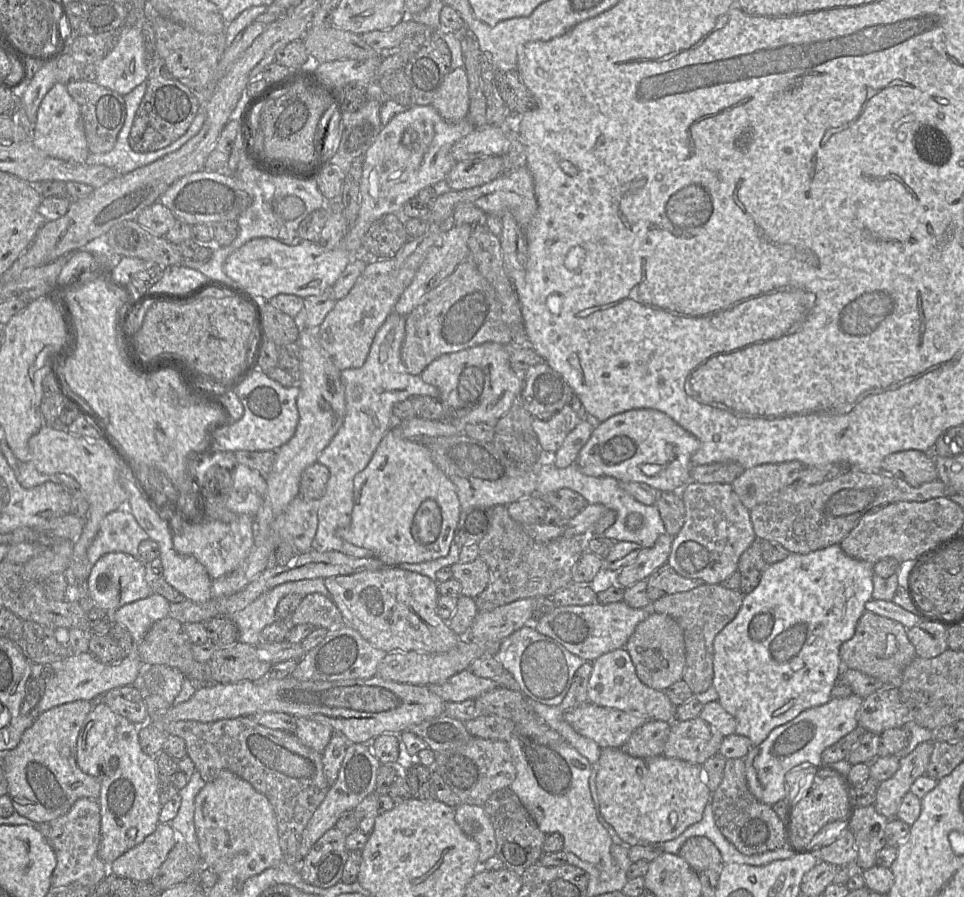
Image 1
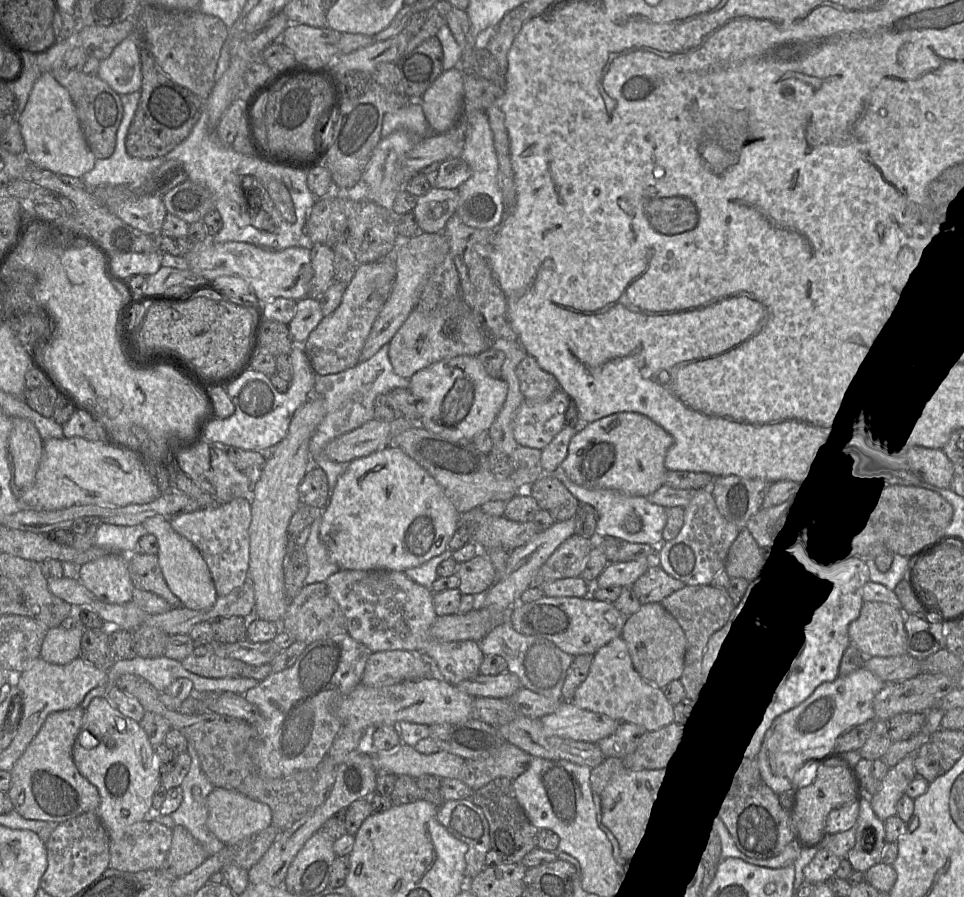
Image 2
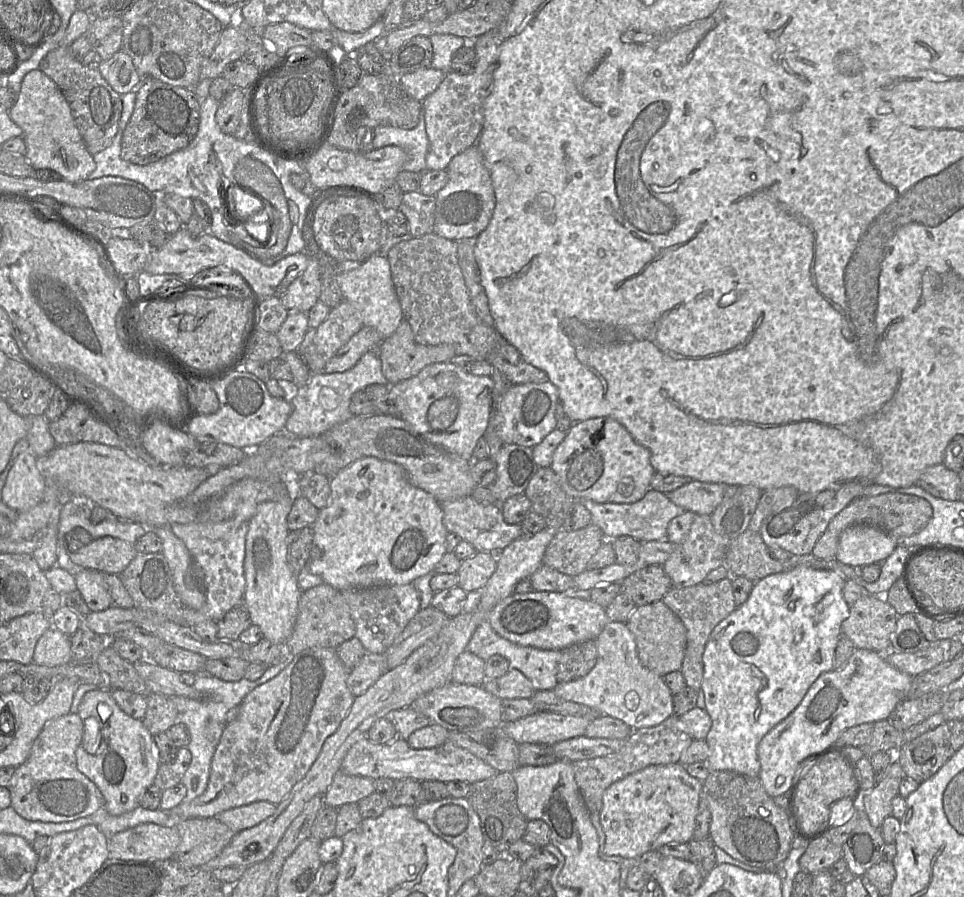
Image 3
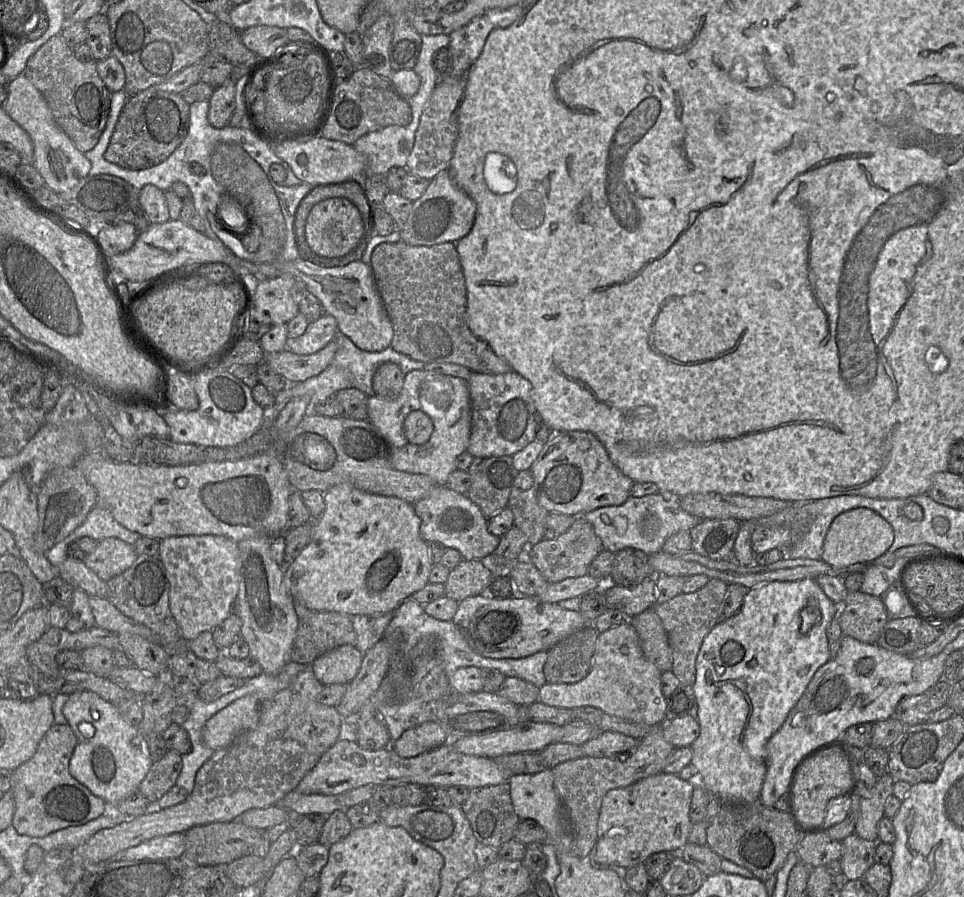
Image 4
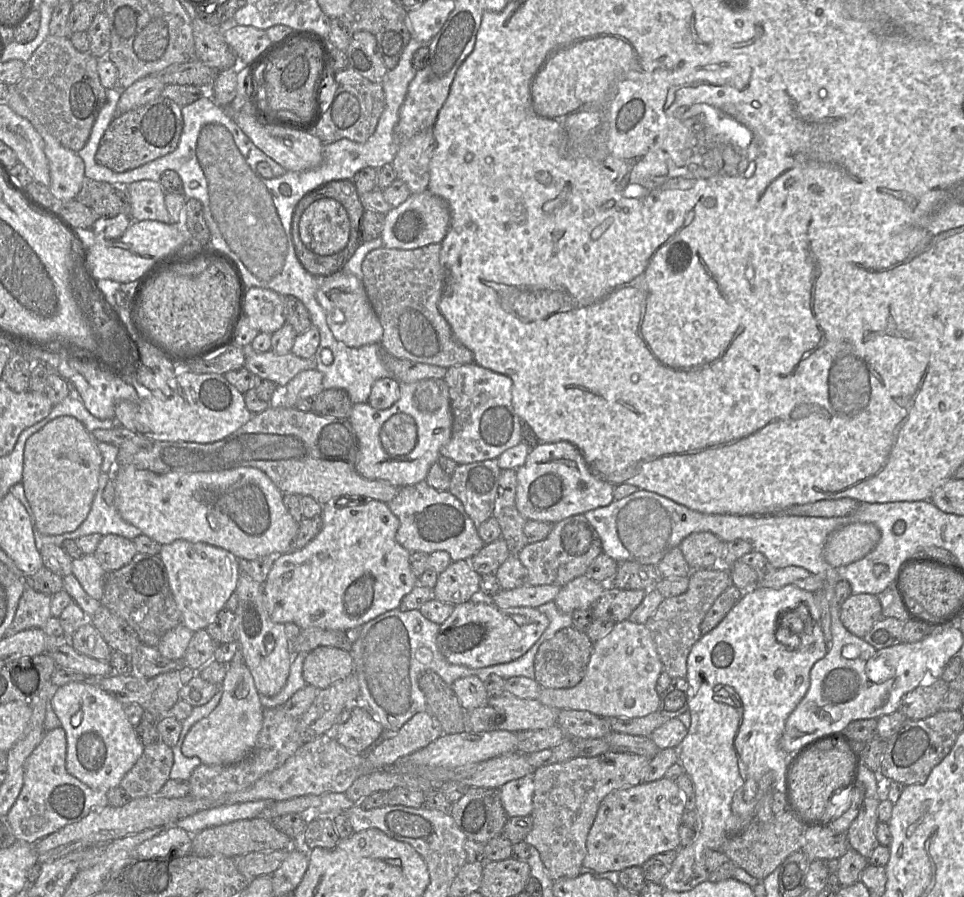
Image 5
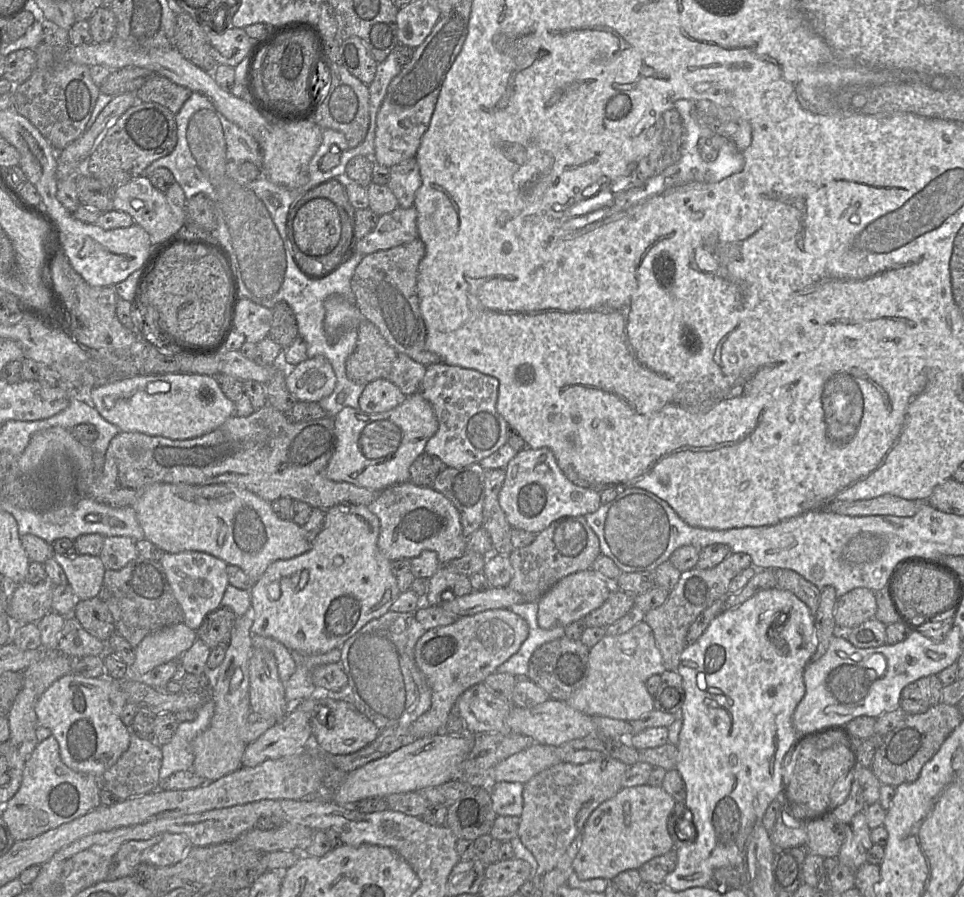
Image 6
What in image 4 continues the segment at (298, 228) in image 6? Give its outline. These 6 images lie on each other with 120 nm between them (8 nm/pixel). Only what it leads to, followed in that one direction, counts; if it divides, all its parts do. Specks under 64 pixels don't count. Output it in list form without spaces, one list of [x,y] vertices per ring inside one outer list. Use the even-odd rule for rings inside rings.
[[[329,198],[317,203],[307,217],[305,237],[311,250],[325,258],[345,256],[365,234],[364,222],[356,206],[345,198]]]

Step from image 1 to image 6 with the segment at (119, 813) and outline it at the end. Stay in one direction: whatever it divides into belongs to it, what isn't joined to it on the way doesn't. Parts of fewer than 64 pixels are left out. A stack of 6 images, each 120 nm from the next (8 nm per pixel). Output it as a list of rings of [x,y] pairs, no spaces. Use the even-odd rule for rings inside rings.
[[[68,673],[57,679],[41,695],[35,705],[35,712],[38,725],[50,729],[57,739],[63,762],[77,772],[100,778],[129,747],[132,731],[122,721],[122,711],[125,705],[126,695],[121,689],[121,680],[108,676],[85,677],[76,673]]]

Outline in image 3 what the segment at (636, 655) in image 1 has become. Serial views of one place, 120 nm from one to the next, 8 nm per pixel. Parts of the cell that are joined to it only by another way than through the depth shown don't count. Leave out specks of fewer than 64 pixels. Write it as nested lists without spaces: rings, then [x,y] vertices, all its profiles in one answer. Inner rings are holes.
[[[661,600],[637,606],[626,625],[634,636],[638,657],[646,668],[661,677],[681,670],[687,642],[686,629],[680,618]]]

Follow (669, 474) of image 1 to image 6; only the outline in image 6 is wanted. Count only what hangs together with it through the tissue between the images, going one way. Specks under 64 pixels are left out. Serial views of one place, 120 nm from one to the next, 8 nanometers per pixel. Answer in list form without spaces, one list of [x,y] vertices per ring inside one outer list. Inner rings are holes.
[[[524,448],[506,466],[506,477],[499,492],[499,504],[513,528],[539,533],[551,523],[568,516],[585,516],[602,505],[601,492],[571,482],[548,448]]]

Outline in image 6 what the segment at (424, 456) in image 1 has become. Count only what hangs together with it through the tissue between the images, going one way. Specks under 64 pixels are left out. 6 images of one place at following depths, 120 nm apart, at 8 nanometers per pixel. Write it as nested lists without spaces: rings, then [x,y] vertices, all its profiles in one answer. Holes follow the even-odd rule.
[[[339,504],[326,510],[326,519],[319,535],[312,543],[311,548],[296,557],[277,560],[273,562],[264,572],[262,577],[254,584],[250,590],[251,595],[251,615],[252,626],[251,634],[254,636],[262,636],[272,638],[290,651],[298,651],[307,656],[325,654],[333,649],[341,648],[341,646],[364,625],[373,619],[383,616],[390,610],[391,605],[397,600],[401,594],[395,576],[391,569],[391,560],[387,559],[378,548],[380,523],[378,517],[373,514],[365,505]]]

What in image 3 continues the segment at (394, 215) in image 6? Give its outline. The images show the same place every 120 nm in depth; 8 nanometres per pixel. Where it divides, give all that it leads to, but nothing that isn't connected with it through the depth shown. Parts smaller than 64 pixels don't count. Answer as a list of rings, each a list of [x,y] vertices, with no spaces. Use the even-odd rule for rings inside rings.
[[[474,144],[455,156],[445,171],[447,183],[435,196],[433,233],[453,241],[477,237],[487,228],[495,209],[493,184],[483,155]]]

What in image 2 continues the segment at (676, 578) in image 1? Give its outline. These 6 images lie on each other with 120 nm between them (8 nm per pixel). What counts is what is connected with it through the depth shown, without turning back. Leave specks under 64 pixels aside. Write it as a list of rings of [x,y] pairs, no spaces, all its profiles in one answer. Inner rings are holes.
[[[659,564],[651,566],[632,585],[641,604],[661,602],[686,584],[668,574]]]

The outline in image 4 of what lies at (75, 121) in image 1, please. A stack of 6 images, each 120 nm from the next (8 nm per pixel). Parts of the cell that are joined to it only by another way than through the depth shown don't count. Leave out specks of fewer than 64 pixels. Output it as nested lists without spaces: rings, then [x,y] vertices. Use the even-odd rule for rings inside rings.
[[[24,72],[11,80],[6,86],[6,90],[8,96],[1,107],[30,136],[33,144],[32,165],[43,177],[45,185],[55,193],[71,190],[81,179],[88,176],[91,162],[57,125],[44,96],[24,75]]]

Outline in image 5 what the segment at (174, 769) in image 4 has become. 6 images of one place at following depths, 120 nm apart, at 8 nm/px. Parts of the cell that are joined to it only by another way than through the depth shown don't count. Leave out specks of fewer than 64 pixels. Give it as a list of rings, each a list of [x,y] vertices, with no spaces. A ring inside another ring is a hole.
[[[164,742],[147,745],[141,757],[124,775],[119,787],[131,798],[157,795],[170,779],[173,763],[172,747]]]

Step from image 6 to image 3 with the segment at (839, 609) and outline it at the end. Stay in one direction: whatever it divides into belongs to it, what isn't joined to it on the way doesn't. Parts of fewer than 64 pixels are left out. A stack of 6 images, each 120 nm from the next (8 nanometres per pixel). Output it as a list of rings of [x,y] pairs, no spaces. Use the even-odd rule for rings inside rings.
[[[863,596],[850,606],[850,614],[841,624],[841,633],[844,633],[856,648],[873,650],[879,653],[891,651],[891,637],[899,615],[882,596]]]

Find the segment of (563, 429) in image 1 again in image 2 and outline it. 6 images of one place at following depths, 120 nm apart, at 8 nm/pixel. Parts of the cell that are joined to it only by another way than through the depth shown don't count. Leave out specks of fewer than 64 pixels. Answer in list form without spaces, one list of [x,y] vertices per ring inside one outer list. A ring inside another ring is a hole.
[[[561,388],[545,400],[526,399],[513,421],[515,440],[542,450],[566,426],[565,413],[571,399]]]

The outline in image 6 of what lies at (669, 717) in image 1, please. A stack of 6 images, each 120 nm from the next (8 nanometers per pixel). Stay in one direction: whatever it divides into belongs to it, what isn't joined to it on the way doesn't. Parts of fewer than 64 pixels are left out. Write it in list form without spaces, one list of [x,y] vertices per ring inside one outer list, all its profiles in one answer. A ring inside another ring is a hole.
[[[641,621],[623,634],[605,635],[590,648],[587,676],[581,687],[566,702],[574,709],[591,717],[604,716],[634,721],[654,710],[654,698],[646,688],[646,681],[652,675],[661,675],[665,671],[664,660],[657,647],[654,632],[646,622]]]

